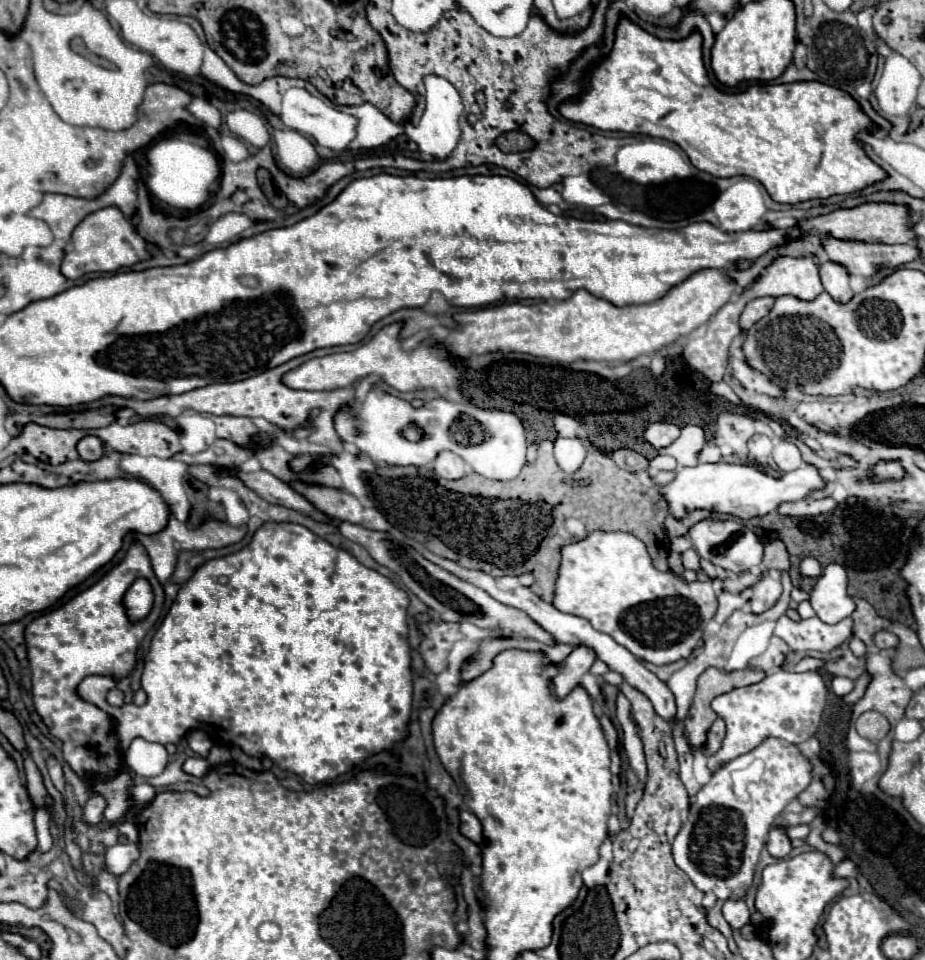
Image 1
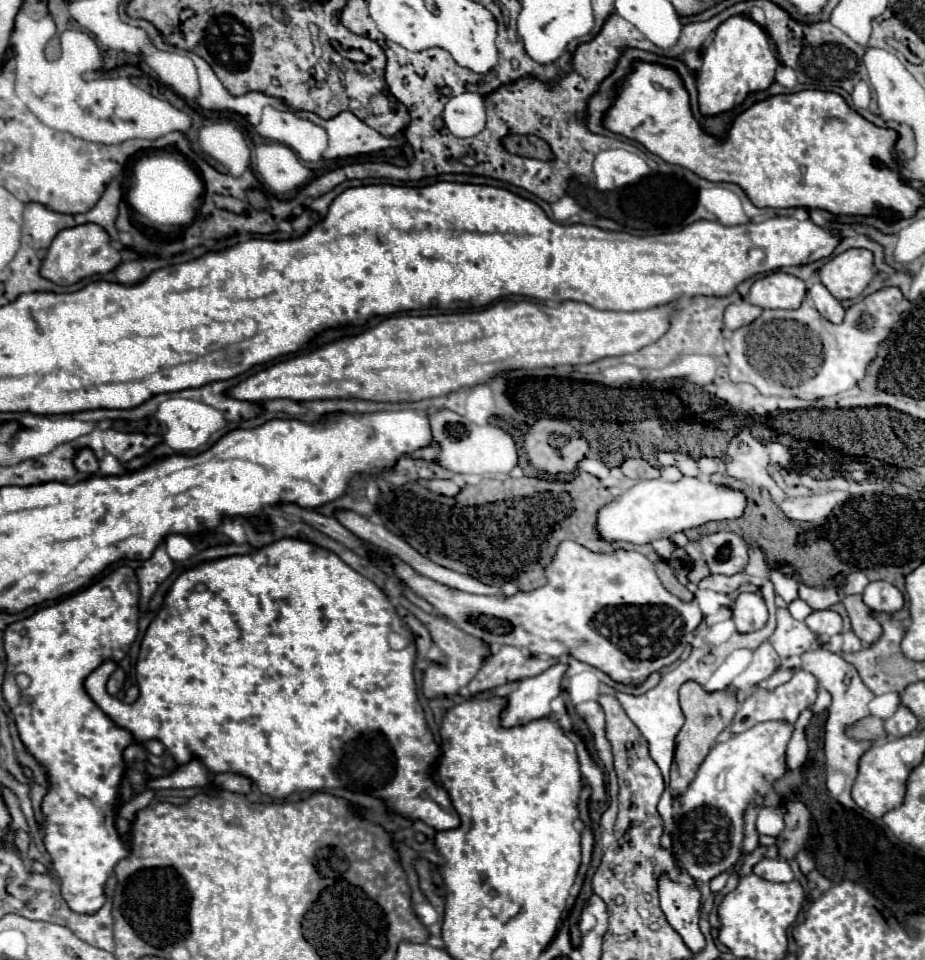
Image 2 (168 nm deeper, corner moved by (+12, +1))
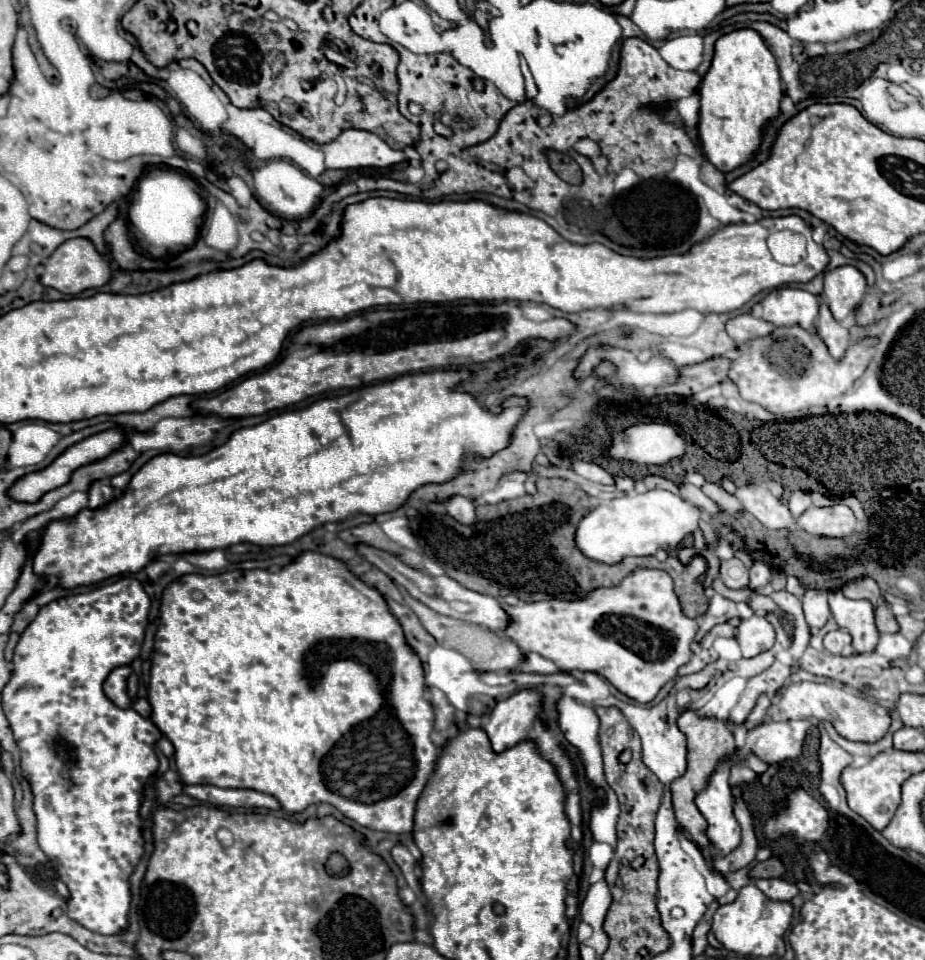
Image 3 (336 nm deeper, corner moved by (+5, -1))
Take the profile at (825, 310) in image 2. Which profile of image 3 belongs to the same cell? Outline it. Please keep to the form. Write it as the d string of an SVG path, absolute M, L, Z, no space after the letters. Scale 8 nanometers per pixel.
M821 300L821 306L819 306L817 332L821 334L823 342L827 344L829 352L833 354L833 358L841 358L841 354L845 354L845 350L849 346L849 330L833 318L827 302L823 302L823 300Z

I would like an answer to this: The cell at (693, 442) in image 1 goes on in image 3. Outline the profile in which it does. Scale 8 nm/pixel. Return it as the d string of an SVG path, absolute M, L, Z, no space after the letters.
M705 482L705 484L701 486L701 492L707 494L711 500L715 500L721 508L725 508L725 510L729 510L731 514L739 516L739 512L741 512L739 500L737 500L733 494L729 494L723 486L719 486L719 484L715 484L715 482Z

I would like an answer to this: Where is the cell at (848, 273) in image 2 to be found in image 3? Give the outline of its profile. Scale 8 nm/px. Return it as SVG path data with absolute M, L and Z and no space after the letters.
M839 266L825 274L823 296L827 296L829 308L839 322L845 320L859 306L865 290L867 280L855 266Z

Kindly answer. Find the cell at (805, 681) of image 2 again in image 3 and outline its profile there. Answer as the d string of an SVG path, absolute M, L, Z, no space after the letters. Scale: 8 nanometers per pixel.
M799 682L785 688L783 694L779 694L779 702L773 704L769 710L769 720L799 720L813 716L817 720L829 720L839 724L839 734L847 740L859 740L859 742L877 742L885 736L891 718L889 714L877 714L867 696L851 694L849 690L837 686L837 684L821 684L821 682Z

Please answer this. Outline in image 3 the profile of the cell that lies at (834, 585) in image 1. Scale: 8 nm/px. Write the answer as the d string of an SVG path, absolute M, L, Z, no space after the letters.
M837 628L837 630L831 630L831 632L825 634L823 644L825 644L825 648L827 648L829 652L833 652L833 654L841 654L843 648L851 644L851 638L849 638L849 632L847 632L847 630Z

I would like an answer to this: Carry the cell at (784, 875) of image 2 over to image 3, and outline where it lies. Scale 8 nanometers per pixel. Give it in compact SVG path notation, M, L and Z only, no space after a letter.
M761 878L755 884L773 900L793 900L799 894L799 888L783 878Z

